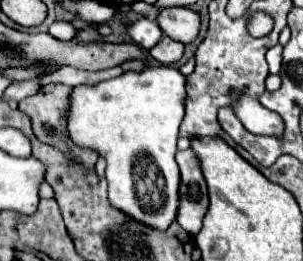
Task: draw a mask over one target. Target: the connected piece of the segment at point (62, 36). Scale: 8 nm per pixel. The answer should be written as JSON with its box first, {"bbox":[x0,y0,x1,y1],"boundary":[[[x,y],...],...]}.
{"bbox":[48,20,78,42],"boundary":[[[54,20],[52,26],[48,28],[48,34],[54,36],[56,40],[66,40],[68,42],[68,40],[76,38],[78,28],[72,22],[68,22],[68,20]]]}

